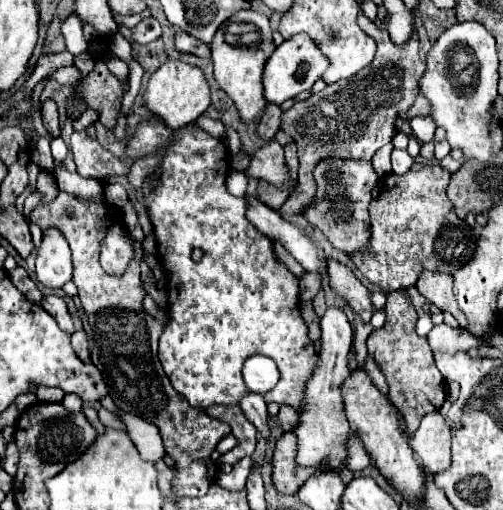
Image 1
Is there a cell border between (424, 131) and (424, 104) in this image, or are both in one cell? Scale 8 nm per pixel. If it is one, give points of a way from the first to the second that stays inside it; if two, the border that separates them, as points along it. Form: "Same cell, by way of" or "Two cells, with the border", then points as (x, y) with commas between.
Two cells, with the border (407, 121), (412, 120), (414, 117), (417, 116), (430, 115)

